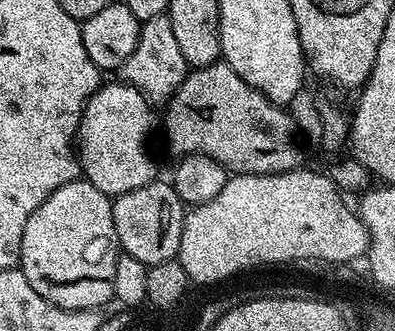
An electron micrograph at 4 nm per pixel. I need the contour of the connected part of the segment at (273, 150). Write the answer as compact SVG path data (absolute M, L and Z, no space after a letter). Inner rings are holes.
M224 61L192 68L183 85L169 98L164 111L165 139L170 153L176 157L213 155L217 135L241 135L240 174L278 175L302 166L302 140L292 114L282 104L272 103L263 93L247 85Z

